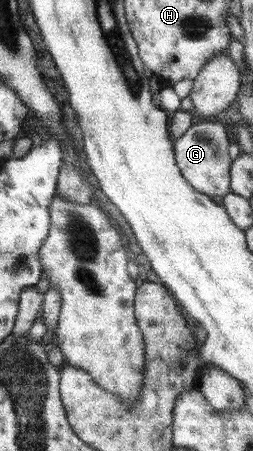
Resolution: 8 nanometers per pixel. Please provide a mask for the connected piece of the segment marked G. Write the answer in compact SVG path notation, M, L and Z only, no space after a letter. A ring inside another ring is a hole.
M201 122L190 126L174 139L174 160L179 173L194 190L206 196L223 197L230 192L229 167L231 159L227 154L229 141L223 125L216 122Z

